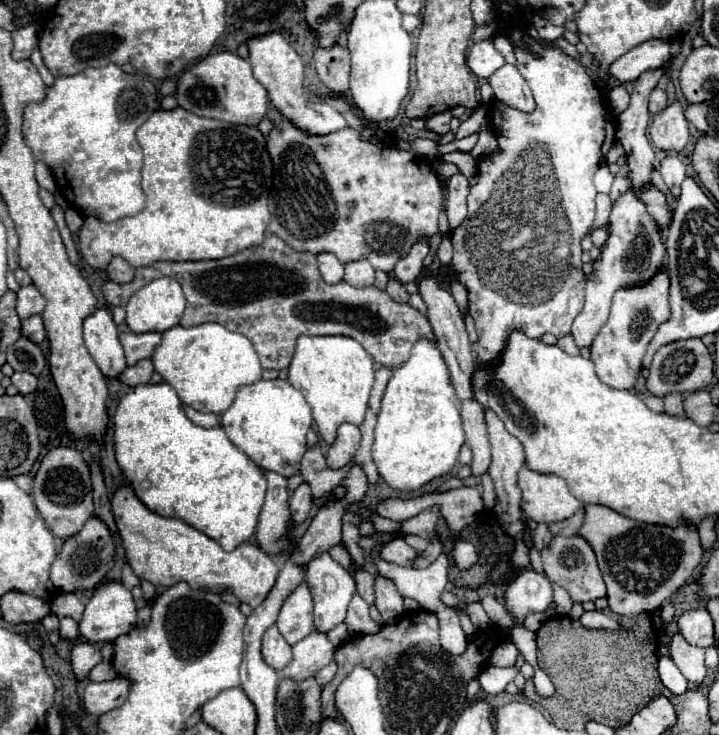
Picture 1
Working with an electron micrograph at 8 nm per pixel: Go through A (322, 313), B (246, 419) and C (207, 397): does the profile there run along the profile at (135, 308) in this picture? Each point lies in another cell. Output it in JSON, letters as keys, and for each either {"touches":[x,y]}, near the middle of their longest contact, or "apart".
{"A":{"touches":[166,277]},"B":"apart","C":{"touches":[170,327]}}

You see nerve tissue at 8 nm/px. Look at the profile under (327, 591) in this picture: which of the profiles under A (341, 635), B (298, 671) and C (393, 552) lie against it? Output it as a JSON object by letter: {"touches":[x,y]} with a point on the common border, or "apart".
{"A":{"touches":[335,627]},"B":{"touches":[321,630]},"C":"apart"}

